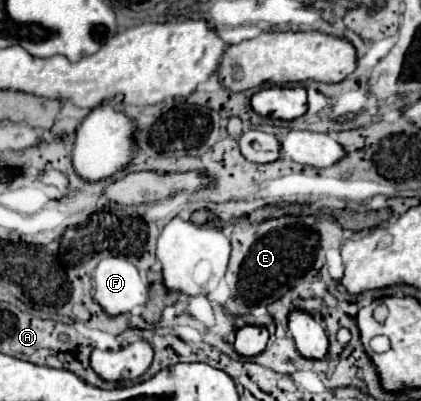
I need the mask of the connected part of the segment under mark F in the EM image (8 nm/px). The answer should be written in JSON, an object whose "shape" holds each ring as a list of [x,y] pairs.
{"shape":[[[110,255],[92,273],[94,301],[108,315],[122,315],[148,301],[148,283],[126,257]]]}

